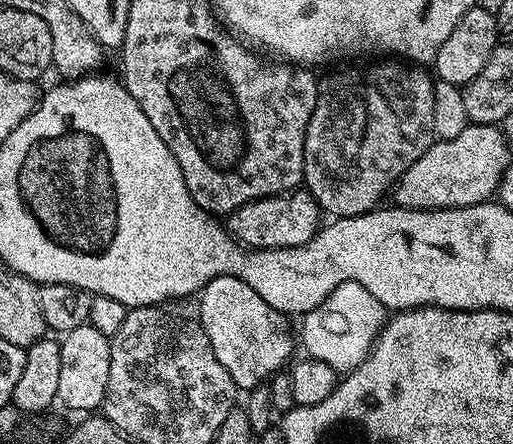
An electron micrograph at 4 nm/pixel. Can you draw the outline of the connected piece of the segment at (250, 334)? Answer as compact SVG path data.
M228 276L207 281L197 301L197 320L212 343L212 351L216 351L220 367L232 375L239 390L249 391L269 382L283 368L281 365L289 359L294 345L296 349L296 337L290 334L287 314L268 307L240 279Z

